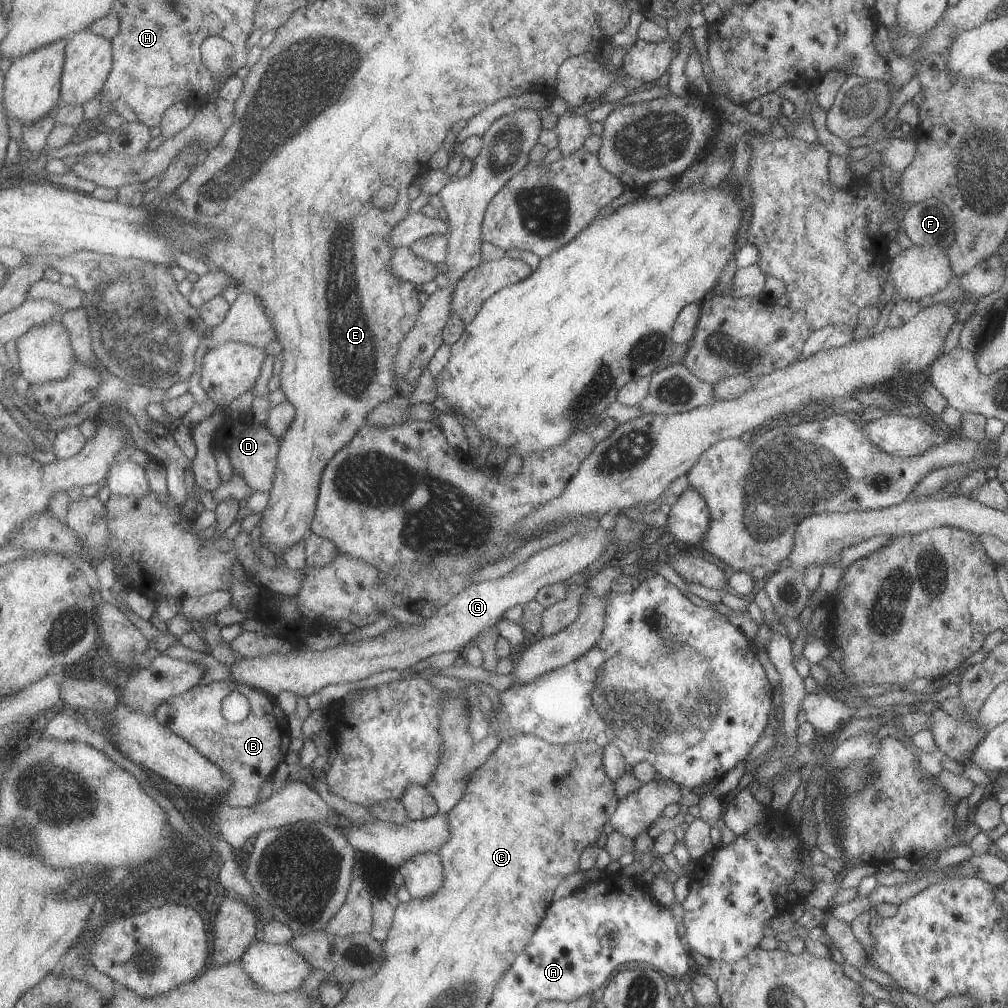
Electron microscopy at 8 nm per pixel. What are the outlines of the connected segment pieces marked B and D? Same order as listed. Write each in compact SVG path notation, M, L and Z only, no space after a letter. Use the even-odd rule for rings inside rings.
M213 681L196 686L179 696L169 698L157 708L155 714L159 722L187 739L207 760L214 762L225 775L230 777L233 785L226 793L219 793L215 801L227 803L234 807L252 807L259 803L261 788L271 780L273 770L283 756L287 754L289 738L285 736L287 724L281 709L272 695L266 691L237 682ZM238 690L251 701L251 714L241 722L232 723L223 714L223 700Z
M249 413L241 414L238 418L227 418L223 422L223 428L218 432L212 444L227 454L233 471L239 473L249 483L252 489L259 492L271 490L274 484L274 472L278 462L279 439L276 439L269 426L257 426L252 422Z

